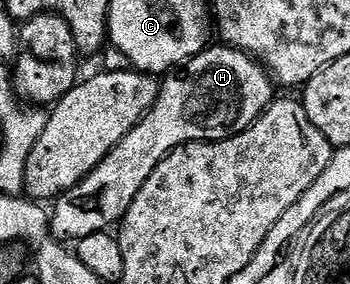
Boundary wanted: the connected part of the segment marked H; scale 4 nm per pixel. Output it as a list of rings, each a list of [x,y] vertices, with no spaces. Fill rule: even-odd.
[[[227,45],[219,46],[209,46],[205,51],[188,60],[183,67],[173,70],[161,82],[156,103],[145,113],[143,121],[134,129],[130,129],[126,137],[122,137],[122,141],[105,157],[102,165],[98,165],[98,169],[94,169],[81,183],[74,185],[74,189],[70,189],[55,200],[50,211],[50,218],[52,233],[57,239],[79,241],[94,233],[115,228],[130,209],[142,185],[146,185],[150,173],[158,169],[158,165],[168,156],[169,151],[184,147],[188,143],[217,143],[223,139],[241,135],[263,115],[274,99],[274,94],[272,95],[274,83],[268,72],[244,51],[238,51]]]

